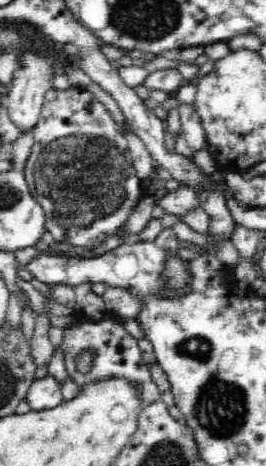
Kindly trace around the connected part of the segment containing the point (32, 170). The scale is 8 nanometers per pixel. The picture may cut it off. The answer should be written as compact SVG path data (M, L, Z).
M72 85L66 90L51 87L44 92L41 115L32 131L33 145L24 173L31 194L44 208L47 233L50 233L56 242L97 247L103 238L112 235L118 226L127 222L133 201L143 192L137 184L129 143L121 127L106 107L96 99L94 93Z

